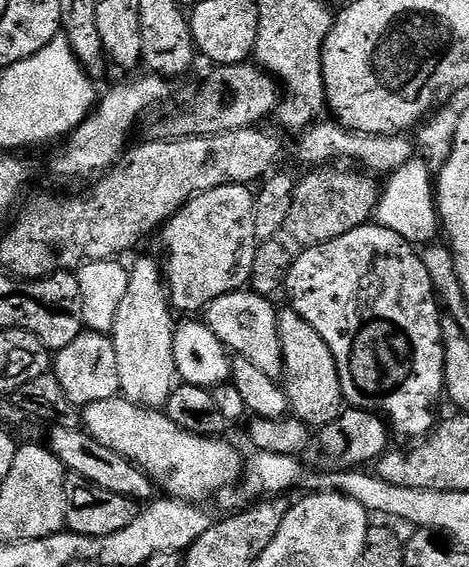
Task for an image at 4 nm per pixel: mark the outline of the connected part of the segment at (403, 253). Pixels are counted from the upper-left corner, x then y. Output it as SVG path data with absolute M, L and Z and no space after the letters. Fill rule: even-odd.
M366 224L347 232L347 236L339 236L327 244L319 244L307 252L303 252L294 262L289 265L289 274L285 277L284 289L289 290L288 305L323 340L327 340L327 348L331 348L331 356L335 356L335 364L339 368L339 384L343 388L343 396L346 403L355 410L372 410L375 414L384 417L390 431L401 438L413 438L409 440L424 439L426 434L433 431L435 417L433 409L437 406L437 401L442 401L445 388L445 353L443 352L443 332L441 331L441 319L443 317L442 307L439 305L437 291L433 289L431 276L428 275L427 268L424 267L422 255L418 253L415 246L399 236L398 232L393 232L378 224Z

